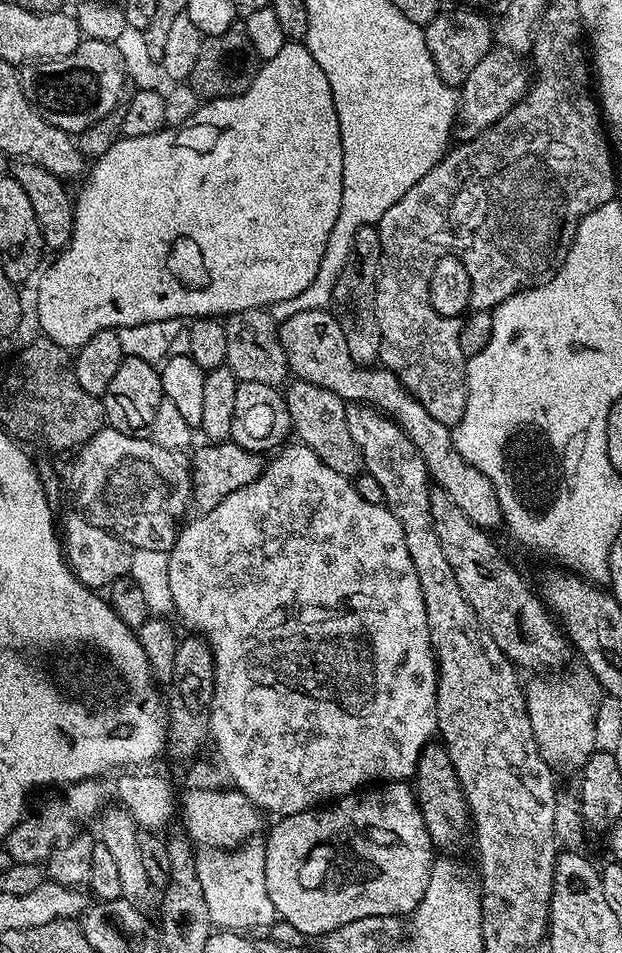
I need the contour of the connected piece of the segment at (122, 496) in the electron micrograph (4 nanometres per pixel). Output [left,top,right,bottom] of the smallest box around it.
[76,426,192,553]

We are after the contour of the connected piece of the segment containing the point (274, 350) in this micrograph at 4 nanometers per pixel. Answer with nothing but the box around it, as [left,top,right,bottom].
[223,308,290,386]

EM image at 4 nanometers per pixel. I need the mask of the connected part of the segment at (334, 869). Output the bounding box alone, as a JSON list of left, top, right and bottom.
[263,780,434,934]

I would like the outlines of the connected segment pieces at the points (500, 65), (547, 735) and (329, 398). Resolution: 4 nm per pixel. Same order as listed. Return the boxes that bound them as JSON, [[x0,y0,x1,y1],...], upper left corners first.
[[454,49,530,141],[526,671,602,769],[283,379,364,478]]

